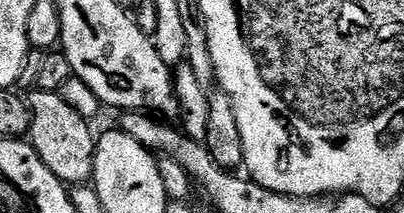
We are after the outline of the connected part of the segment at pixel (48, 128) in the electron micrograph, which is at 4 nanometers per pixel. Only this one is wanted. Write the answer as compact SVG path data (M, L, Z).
M34 91L29 94L30 132L29 144L40 155L40 159L55 175L71 186L89 182L92 177L92 158L96 144L95 134L90 134L91 122L82 117L57 93Z

